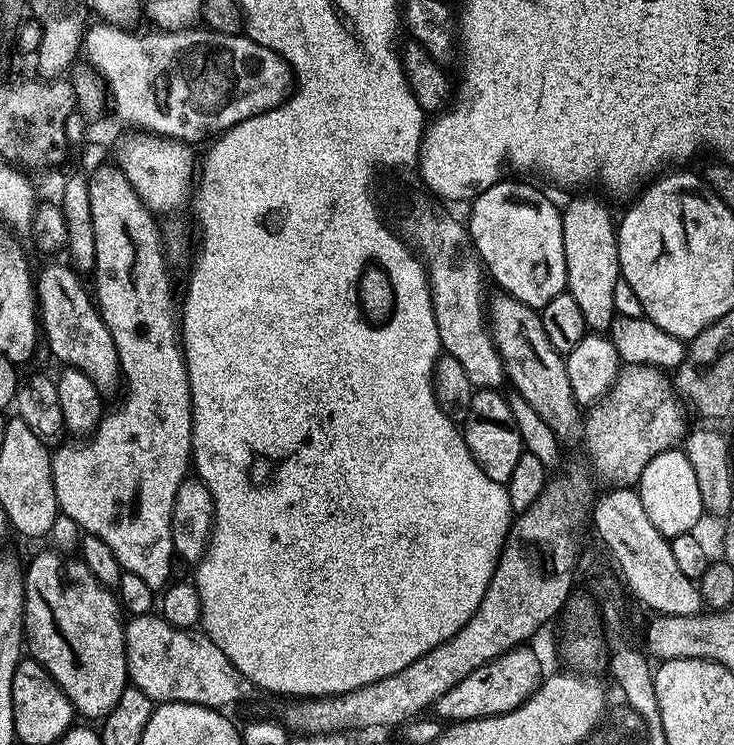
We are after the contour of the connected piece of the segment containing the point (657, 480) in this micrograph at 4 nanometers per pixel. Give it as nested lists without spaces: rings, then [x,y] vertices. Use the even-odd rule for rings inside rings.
[[[673,450],[655,456],[646,470],[642,470],[638,491],[642,507],[646,509],[646,518],[650,518],[657,530],[669,538],[691,533],[705,515],[702,494],[698,494],[698,478],[694,478],[694,466],[690,466],[683,451]]]

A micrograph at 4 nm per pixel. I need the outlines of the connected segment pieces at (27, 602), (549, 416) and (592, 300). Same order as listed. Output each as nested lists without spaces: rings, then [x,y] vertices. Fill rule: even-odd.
[[[53,551],[40,552],[23,573],[24,578],[24,634],[26,648],[31,659],[40,663],[56,680],[64,697],[72,703],[73,709],[90,719],[99,721],[122,698],[124,689],[129,687],[128,659],[124,649],[124,624],[119,620],[122,609],[117,597],[101,586],[90,574],[90,570],[79,559],[63,558]]]
[[[496,290],[486,300],[486,323],[492,344],[504,362],[507,379],[517,393],[541,415],[557,434],[568,432],[582,418],[581,405],[576,403],[565,357],[546,338],[537,309],[518,302],[510,293]]]
[[[588,198],[572,200],[568,205],[563,205],[562,215],[562,242],[568,279],[566,291],[582,309],[588,332],[607,333],[612,327],[613,318],[618,314],[614,306],[614,282],[622,278],[616,245],[617,225],[602,205]]]

